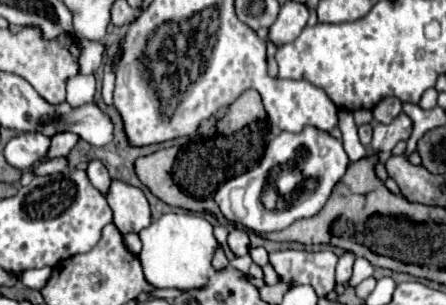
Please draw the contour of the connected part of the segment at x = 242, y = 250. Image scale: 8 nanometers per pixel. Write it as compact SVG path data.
M232 227L230 235L228 235L228 245L230 245L230 251L240 257L240 255L246 255L248 249L250 249L250 241L248 241L248 233L242 231L242 229L236 229Z

